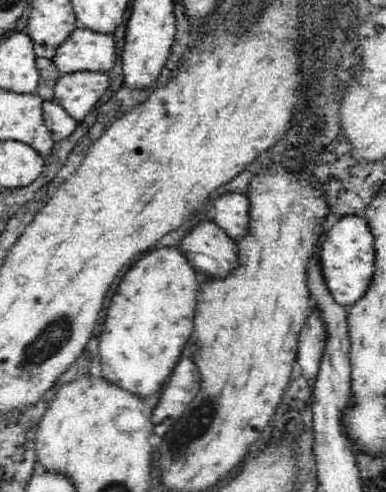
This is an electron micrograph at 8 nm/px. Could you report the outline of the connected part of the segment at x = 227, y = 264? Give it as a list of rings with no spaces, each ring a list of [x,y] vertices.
[[[201,220],[182,238],[180,249],[194,269],[212,279],[229,275],[238,260],[234,239],[213,221]]]

